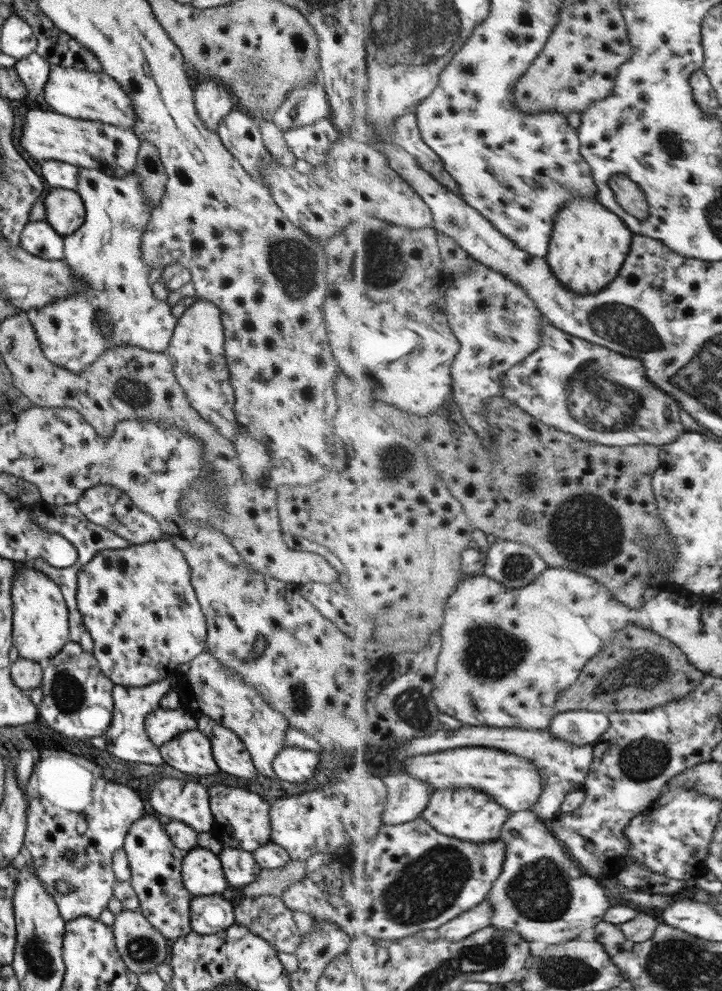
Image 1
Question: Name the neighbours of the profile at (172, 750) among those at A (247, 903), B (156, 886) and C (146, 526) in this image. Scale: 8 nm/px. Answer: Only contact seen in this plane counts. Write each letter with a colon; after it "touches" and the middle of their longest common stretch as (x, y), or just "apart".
A: apart
B: apart
C: apart

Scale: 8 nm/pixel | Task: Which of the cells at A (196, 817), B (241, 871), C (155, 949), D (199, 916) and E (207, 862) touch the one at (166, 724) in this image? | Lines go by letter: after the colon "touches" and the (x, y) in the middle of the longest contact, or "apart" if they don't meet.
A: apart
B: apart
C: apart
D: apart
E: apart

